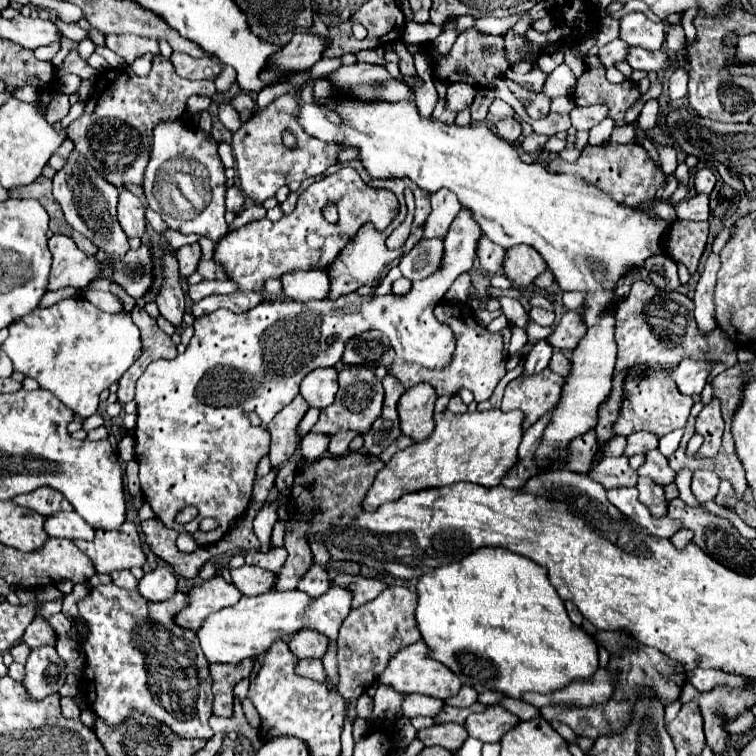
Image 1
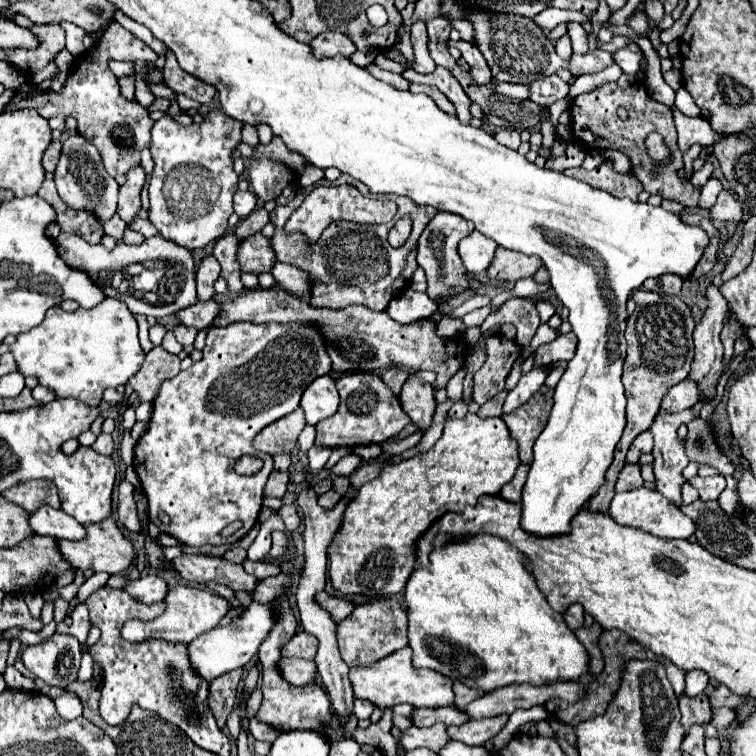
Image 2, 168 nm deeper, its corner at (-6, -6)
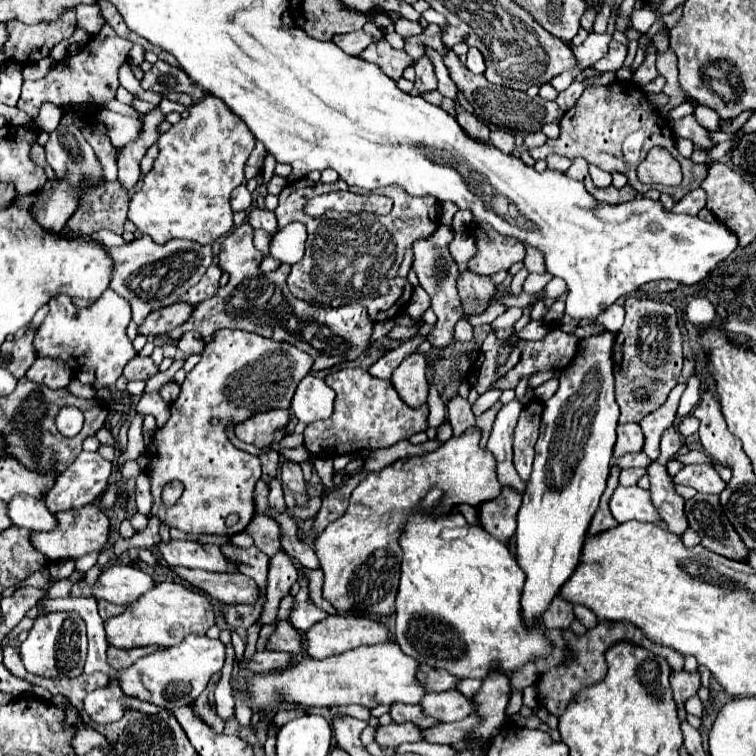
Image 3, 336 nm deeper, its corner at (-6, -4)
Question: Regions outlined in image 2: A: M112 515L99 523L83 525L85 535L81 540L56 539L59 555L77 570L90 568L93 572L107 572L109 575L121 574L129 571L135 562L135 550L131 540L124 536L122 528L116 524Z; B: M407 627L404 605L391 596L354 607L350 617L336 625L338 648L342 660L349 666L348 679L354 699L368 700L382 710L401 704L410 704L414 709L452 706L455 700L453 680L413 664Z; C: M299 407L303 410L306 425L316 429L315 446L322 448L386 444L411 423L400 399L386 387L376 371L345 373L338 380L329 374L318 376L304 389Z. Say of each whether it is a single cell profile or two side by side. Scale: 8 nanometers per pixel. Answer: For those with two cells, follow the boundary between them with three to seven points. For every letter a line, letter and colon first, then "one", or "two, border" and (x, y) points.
A: one
B: two, border (407, 646), (395, 649), (372, 663), (356, 664), (349, 667)
C: two, border (335, 380), (335, 388), (339, 395), (337, 409), (333, 414), (322, 419), (315, 427)

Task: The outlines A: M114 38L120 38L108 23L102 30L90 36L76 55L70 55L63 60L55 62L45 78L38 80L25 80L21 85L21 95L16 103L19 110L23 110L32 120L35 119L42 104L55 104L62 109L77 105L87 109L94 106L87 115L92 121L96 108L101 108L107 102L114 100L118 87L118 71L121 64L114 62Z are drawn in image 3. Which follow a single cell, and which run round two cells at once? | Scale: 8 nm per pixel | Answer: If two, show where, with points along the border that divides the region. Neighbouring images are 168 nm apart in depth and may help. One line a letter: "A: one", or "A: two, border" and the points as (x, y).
A: one

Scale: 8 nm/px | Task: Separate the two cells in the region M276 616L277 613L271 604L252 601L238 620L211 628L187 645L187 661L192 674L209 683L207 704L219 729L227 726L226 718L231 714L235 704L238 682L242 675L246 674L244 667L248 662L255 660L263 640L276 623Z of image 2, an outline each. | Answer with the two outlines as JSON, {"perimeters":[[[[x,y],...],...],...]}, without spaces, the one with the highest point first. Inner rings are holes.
{"perimeters":[[[[252,601],[249,607],[242,612],[238,620],[226,622],[224,626],[216,626],[210,631],[190,641],[187,645],[187,661],[190,664],[192,674],[196,678],[203,679],[205,683],[223,676],[226,672],[244,668],[248,662],[255,660],[258,649],[262,645],[270,629],[276,623],[277,613],[271,604],[260,604]]],[[[244,668],[226,672],[223,676],[209,682],[207,704],[214,716],[219,729],[225,728],[230,712],[236,700],[236,689],[243,674]]]]}

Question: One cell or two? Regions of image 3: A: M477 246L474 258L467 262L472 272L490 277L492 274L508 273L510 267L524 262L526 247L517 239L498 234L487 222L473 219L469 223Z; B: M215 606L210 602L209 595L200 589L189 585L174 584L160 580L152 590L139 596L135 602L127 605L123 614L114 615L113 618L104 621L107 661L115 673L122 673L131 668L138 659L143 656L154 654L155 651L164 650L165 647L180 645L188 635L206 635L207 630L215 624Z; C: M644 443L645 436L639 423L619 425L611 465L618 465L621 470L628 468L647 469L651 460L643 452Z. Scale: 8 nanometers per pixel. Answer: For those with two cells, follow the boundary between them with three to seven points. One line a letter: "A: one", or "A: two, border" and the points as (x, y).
A: one
B: two, border (106, 645), (111, 644), (117, 648), (132, 648), (145, 645), (161, 645), (164, 647)
C: two, border (642, 451), (630, 452), (613, 458)

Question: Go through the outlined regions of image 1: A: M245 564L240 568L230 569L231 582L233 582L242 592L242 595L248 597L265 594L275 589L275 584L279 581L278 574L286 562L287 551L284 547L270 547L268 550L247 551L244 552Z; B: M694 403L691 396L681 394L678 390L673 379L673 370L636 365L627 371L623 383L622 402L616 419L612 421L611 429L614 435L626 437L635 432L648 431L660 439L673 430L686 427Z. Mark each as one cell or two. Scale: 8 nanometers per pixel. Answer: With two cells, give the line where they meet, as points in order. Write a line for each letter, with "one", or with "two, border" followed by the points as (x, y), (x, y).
A: two, border (245, 564), (258, 565), (277, 574)
B: one

